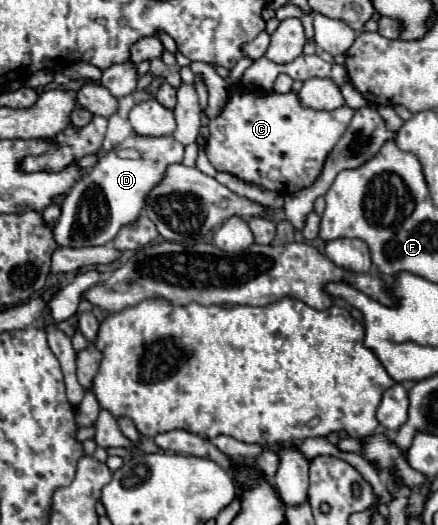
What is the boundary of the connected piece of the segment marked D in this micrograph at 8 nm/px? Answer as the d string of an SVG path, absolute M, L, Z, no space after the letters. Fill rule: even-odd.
M132 135L120 147L110 149L100 155L98 163L92 167L88 177L82 177L72 191L64 197L60 205L60 217L54 223L54 241L58 247L90 247L104 245L116 237L122 225L134 223L144 207L148 191L160 183L166 167L172 163L182 163L184 145L176 143L172 137L140 137ZM118 149L138 151L136 159L118 157Z

